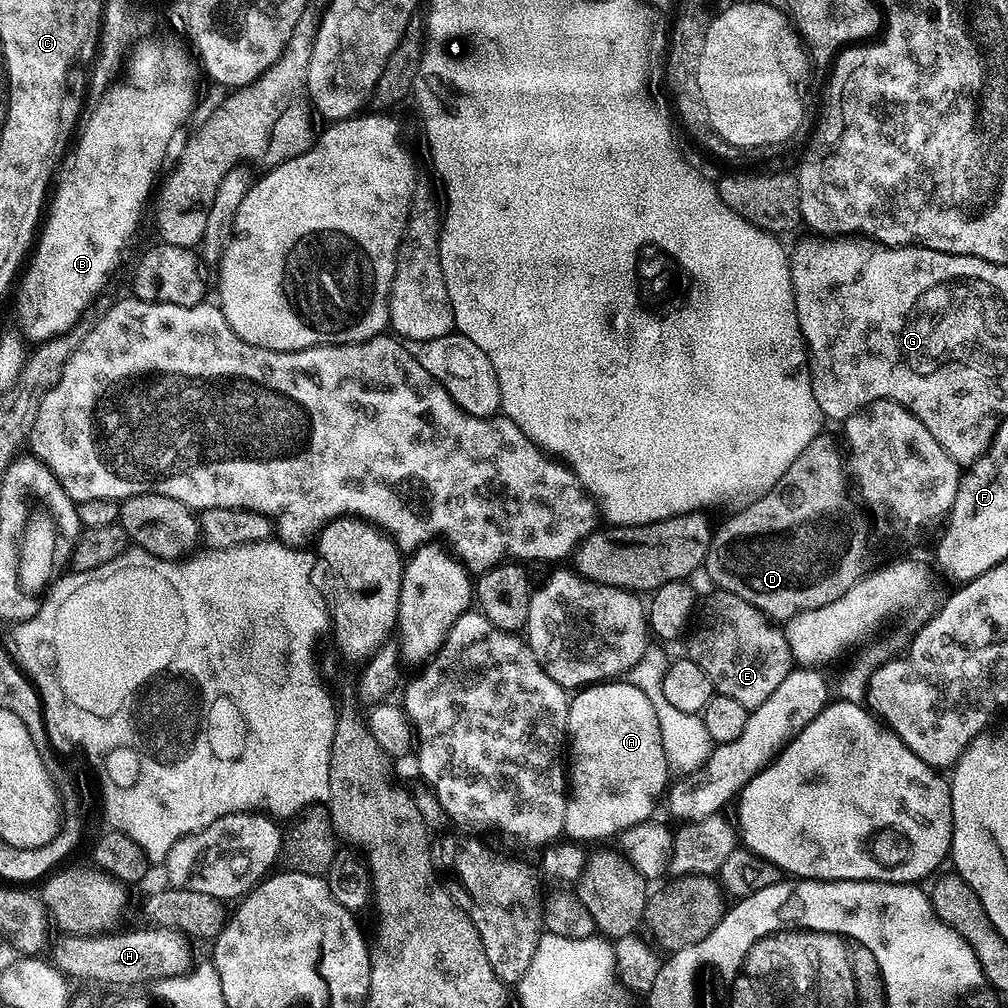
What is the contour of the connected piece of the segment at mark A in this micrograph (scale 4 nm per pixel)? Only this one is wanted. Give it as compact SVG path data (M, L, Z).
M601 682L589 684L579 689L568 701L568 734L567 747L570 749L570 791L567 793L568 805L566 806L566 818L564 819L563 835L572 842L585 842L584 840L608 840L619 837L627 828L633 828L635 824L643 824L649 819L652 807L661 803L666 789L669 787L670 769L668 759L662 750L662 734L658 730L658 714L654 714L654 706L650 706L650 698L642 694L633 684L627 682Z

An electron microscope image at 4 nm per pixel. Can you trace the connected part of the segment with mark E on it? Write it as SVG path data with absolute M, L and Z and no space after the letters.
M715 589L713 593L703 602L697 616L694 620L694 628L697 632L692 637L689 635L687 659L702 666L706 678L710 678L713 689L719 695L726 698L734 698L734 702L742 702L746 709L757 708L778 690L782 678L786 678L788 673L794 668L794 648L788 640L779 632L777 625L769 620L763 612L746 602L744 598L739 598L736 594L730 594L729 591Z

